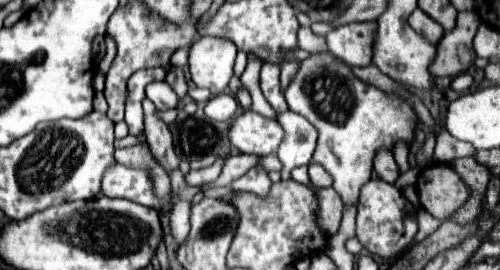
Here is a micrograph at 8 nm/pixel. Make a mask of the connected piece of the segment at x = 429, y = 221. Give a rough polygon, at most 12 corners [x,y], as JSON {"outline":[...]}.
{"outline":[[418,210],[416,242],[428,238],[442,222]]}

